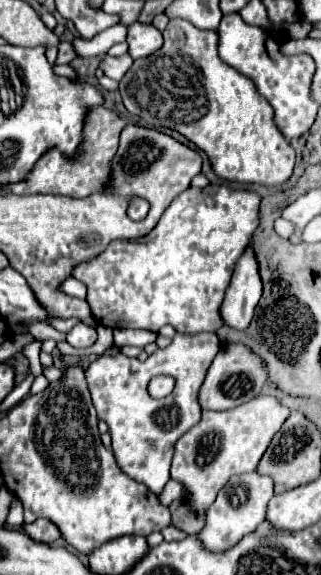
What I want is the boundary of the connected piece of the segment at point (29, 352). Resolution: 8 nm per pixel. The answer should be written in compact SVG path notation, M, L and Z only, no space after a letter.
M34 340L23 349L23 354L29 361L30 370L35 377L42 374L42 366L40 363L41 340Z

